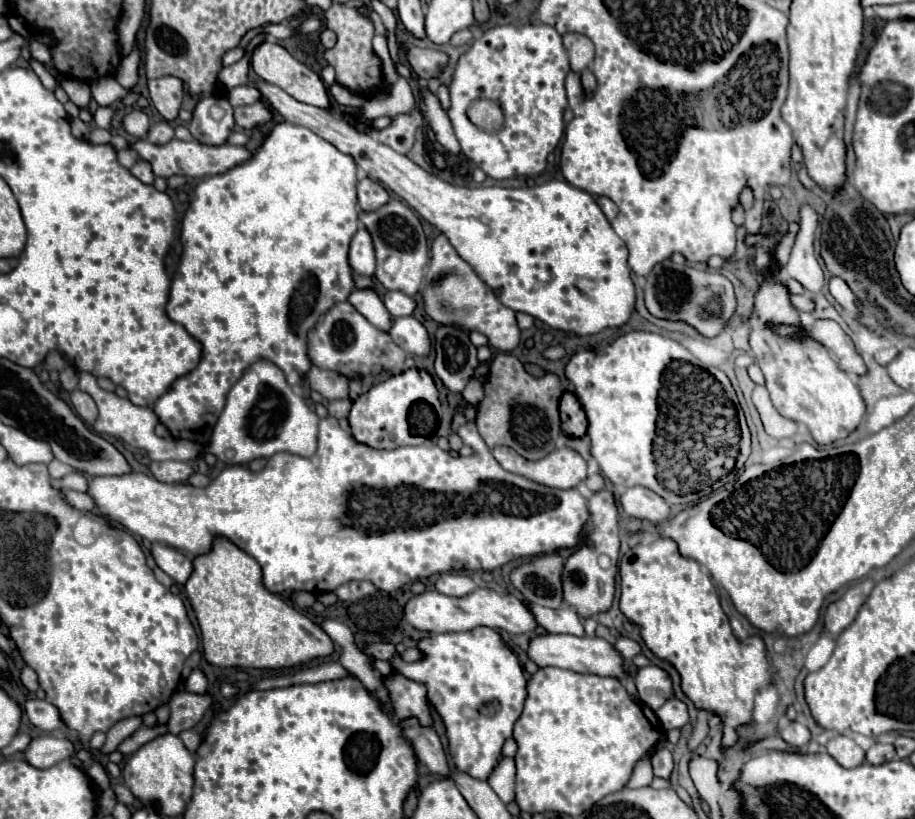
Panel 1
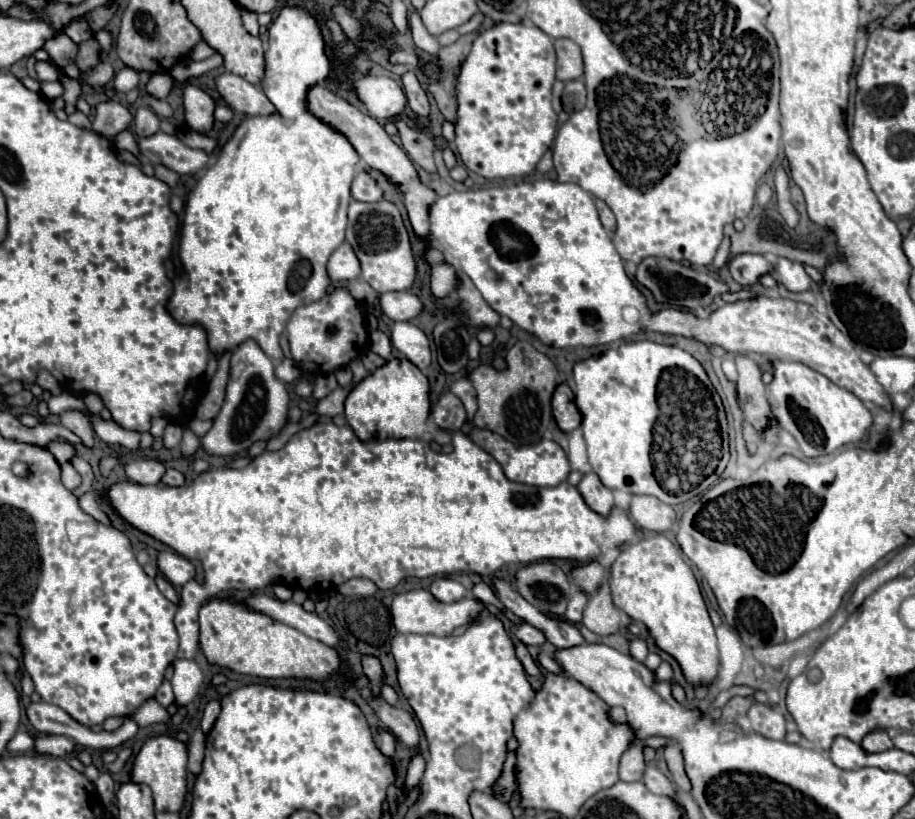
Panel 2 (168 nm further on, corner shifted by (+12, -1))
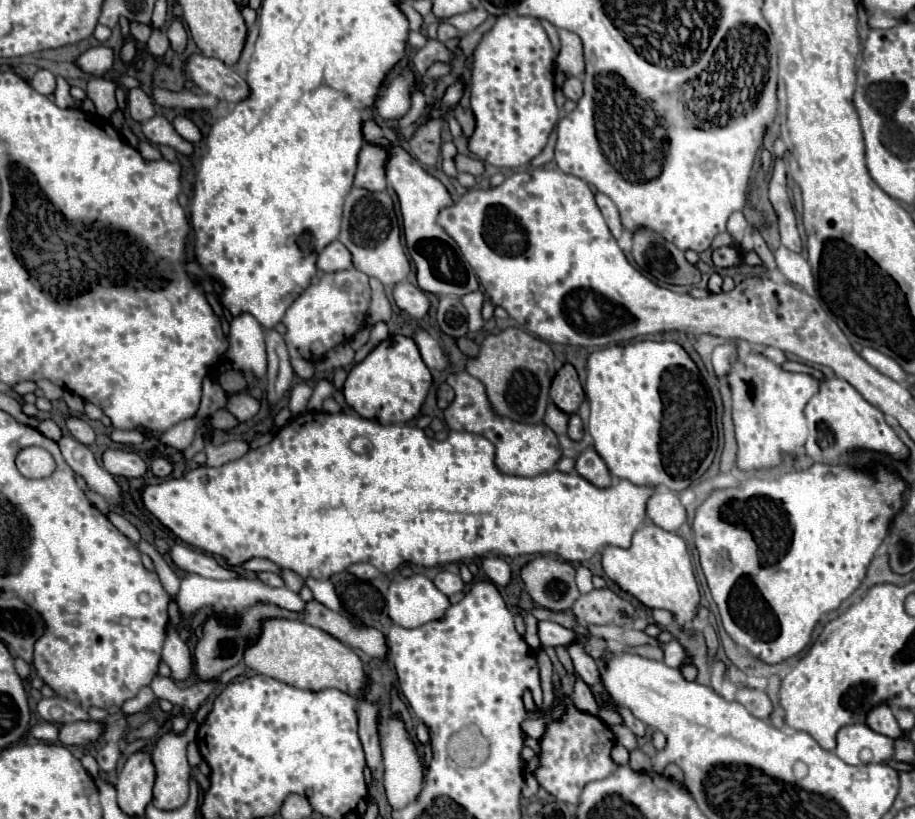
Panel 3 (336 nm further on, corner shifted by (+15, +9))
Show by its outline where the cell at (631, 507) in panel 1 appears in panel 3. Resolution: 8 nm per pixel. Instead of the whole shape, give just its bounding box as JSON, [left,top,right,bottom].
[647,490,685,532]

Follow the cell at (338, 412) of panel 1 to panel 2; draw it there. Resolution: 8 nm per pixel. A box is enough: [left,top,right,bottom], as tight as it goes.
[316,388,348,416]

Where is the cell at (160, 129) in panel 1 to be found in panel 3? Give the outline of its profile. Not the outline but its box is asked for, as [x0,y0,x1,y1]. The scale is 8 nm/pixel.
[127,88,155,122]

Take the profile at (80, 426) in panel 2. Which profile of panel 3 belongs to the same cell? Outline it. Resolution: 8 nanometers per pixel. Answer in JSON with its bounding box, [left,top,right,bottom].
[67,416,95,446]

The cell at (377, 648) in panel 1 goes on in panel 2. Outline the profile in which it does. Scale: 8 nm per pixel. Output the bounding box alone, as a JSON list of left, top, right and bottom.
[362,656,384,696]

